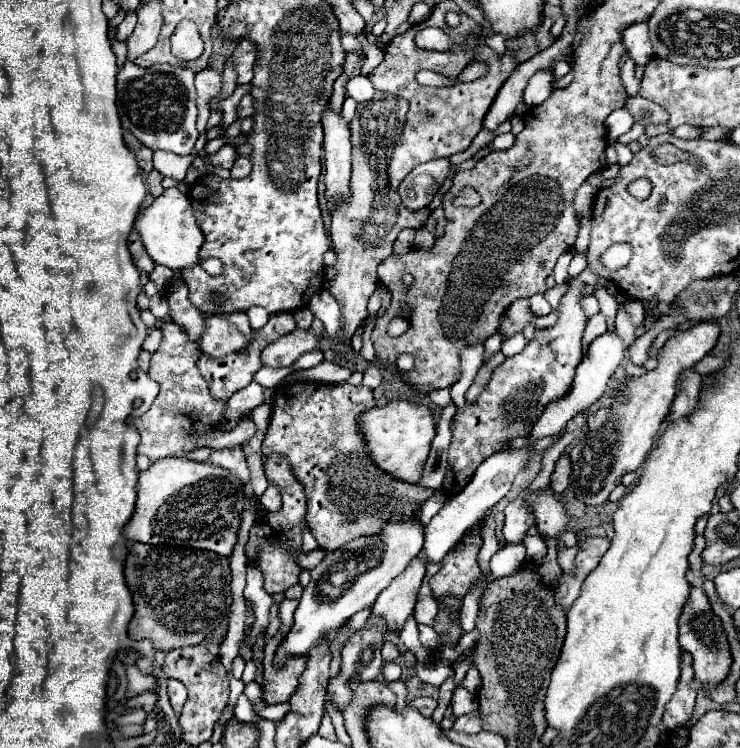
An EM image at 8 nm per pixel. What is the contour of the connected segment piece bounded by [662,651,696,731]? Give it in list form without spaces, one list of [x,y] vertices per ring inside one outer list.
[[[684,651],[682,653],[682,675],[678,679],[678,689],[672,695],[672,699],[668,701],[666,711],[664,711],[664,719],[662,719],[666,729],[670,729],[670,731],[684,727],[692,715],[694,699],[696,699],[696,691],[692,689],[692,679],[694,679],[692,655]]]

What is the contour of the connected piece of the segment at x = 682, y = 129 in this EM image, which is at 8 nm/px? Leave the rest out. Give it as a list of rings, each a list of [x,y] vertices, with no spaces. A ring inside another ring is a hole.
[[[680,125],[676,129],[672,129],[672,133],[678,137],[678,139],[694,139],[700,135],[700,129],[694,127],[694,125]]]

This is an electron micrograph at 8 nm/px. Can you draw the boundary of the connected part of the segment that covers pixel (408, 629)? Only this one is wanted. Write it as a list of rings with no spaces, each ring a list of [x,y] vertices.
[[[412,613],[412,617],[404,623],[404,629],[400,631],[400,639],[402,639],[404,647],[410,649],[410,651],[414,651],[414,655],[434,655],[432,649],[424,647],[424,645],[418,641],[418,629],[416,629],[416,625],[418,625],[418,623],[416,623],[414,613]]]

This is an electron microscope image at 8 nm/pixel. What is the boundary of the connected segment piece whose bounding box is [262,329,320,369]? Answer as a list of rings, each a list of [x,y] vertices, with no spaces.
[[[294,329],[292,333],[272,341],[266,345],[266,349],[262,351],[262,365],[266,367],[288,367],[292,365],[302,353],[312,351],[320,345],[320,341],[312,335],[310,331],[302,331],[302,329]]]

